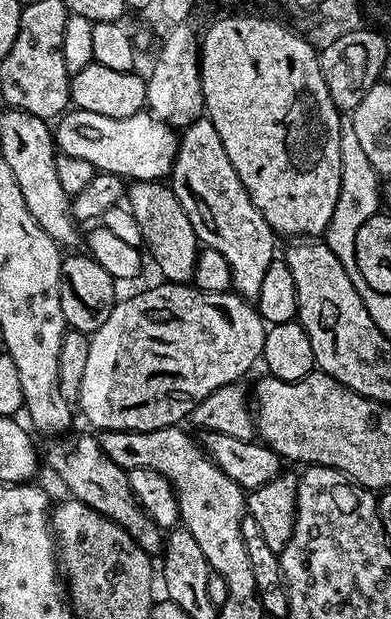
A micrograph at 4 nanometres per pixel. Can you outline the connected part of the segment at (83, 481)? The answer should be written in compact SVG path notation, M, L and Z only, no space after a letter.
M79 436L75 441L65 438L56 439L45 452L45 464L63 479L70 495L85 506L97 510L102 516L108 516L125 529L149 554L155 554L161 548L161 529L145 514L142 506L135 501L133 490L129 490L128 469L117 466L105 454L98 439L92 436Z

